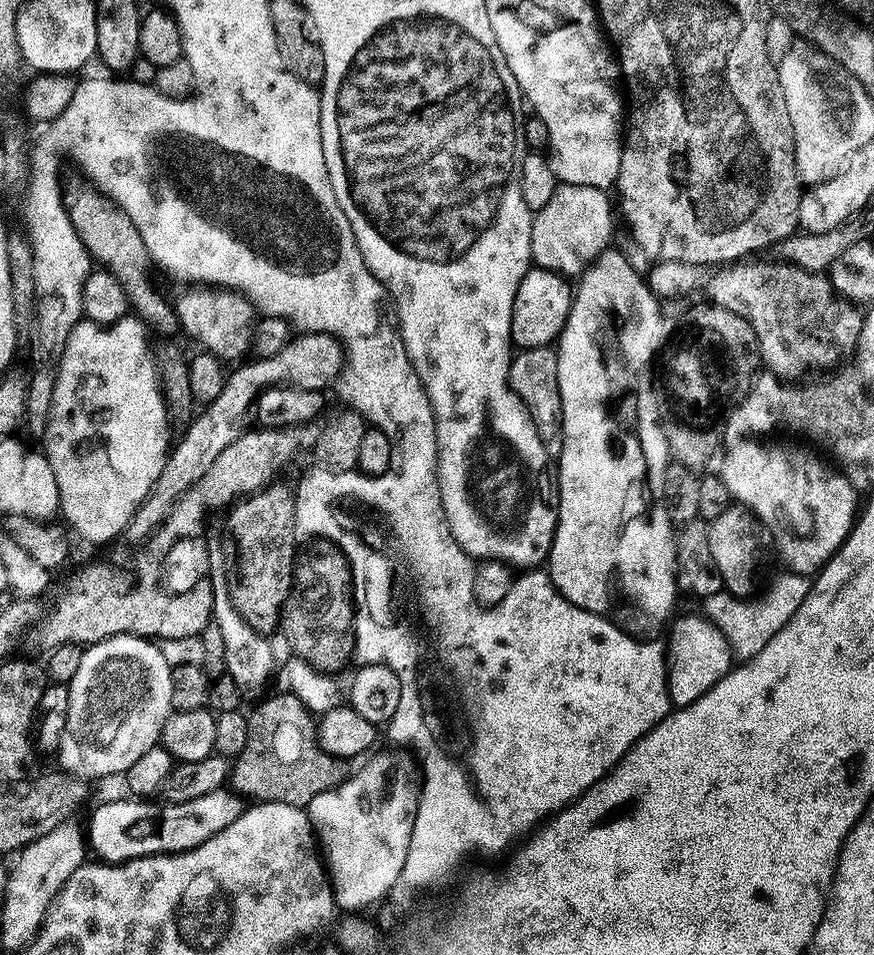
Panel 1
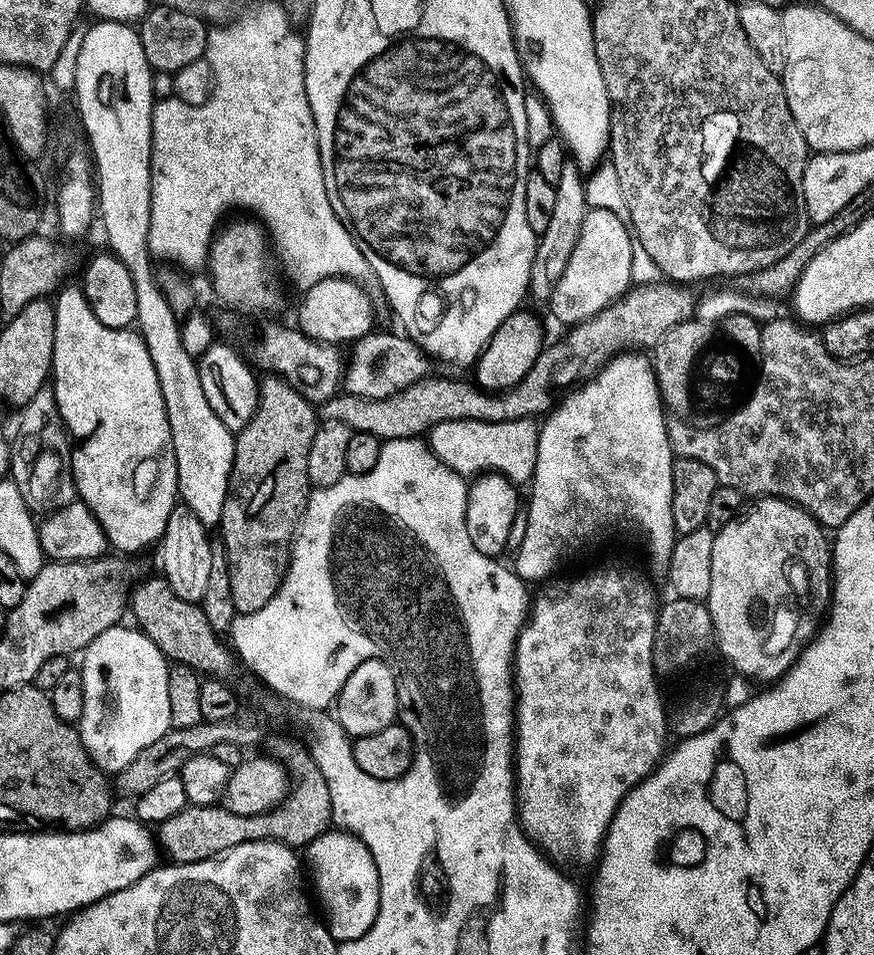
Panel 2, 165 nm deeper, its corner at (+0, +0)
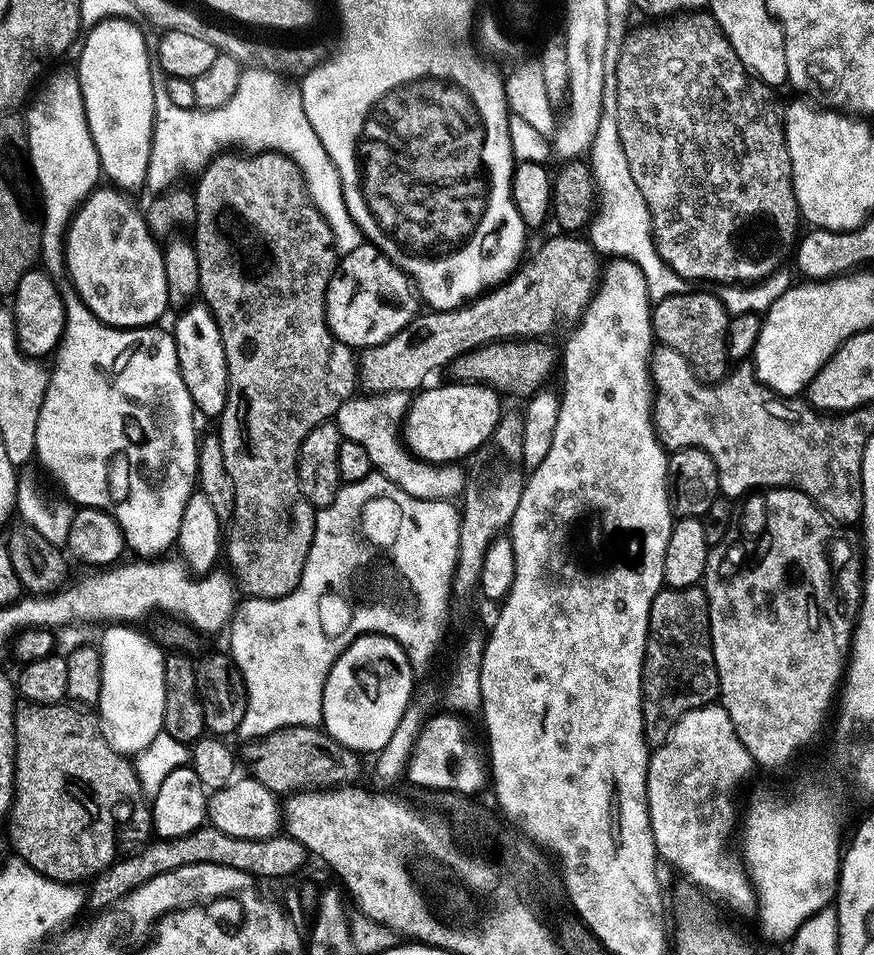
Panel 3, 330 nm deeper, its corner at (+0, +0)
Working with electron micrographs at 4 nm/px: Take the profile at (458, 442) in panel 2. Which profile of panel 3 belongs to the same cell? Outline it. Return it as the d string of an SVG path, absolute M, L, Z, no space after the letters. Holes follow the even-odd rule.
M391 392L385 396L364 394L340 407L340 413L336 415L334 422L339 426L345 440L358 442L358 446L362 446L366 454L370 454L373 469L402 490L406 490L406 494L419 500L451 501L456 498L452 496L459 497L465 491L465 469L460 466L425 464L413 457L402 439L402 425L409 407L410 396L406 392Z

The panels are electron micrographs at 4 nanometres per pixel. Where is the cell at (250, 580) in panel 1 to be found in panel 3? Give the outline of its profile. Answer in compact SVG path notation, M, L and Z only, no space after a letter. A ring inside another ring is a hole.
M265 151L259 154L239 154L240 156L230 156L234 154L221 154L205 168L202 175L199 177L200 185L194 188L194 193L197 202L197 220L194 225L194 243L196 246L196 253L198 254L198 266L202 270L202 282L200 283L200 296L203 303L207 304L208 309L214 314L214 318L220 327L222 334L222 346L226 350L226 366L228 367L228 401L226 402L226 410L218 418L218 435L222 442L222 454L226 454L226 470L230 470L230 478L234 478L234 494L236 495L236 505L234 506L234 518L232 519L230 527L226 532L226 560L232 563L230 568L231 575L234 577L239 591L245 597L254 600L281 600L290 594L294 594L294 590L298 590L298 586L302 582L302 574L306 570L306 562L310 558L310 550L314 546L314 534L316 533L316 518L318 515L317 509L312 507L310 501L302 494L302 488L298 482L298 462L300 461L300 451L302 450L302 442L306 442L306 438L310 438L310 434L318 426L329 423L333 418L340 413L340 407L346 402L350 402L358 392L358 356L353 349L348 345L343 344L342 341L337 340L335 334L328 329L328 287L332 281L333 274L336 273L338 267L338 255L336 256L336 248L332 245L332 228L324 221L324 216L315 208L313 201L308 195L308 189L304 187L304 177L300 175L299 168L296 167L295 162L289 160L287 156L281 156L279 152Z

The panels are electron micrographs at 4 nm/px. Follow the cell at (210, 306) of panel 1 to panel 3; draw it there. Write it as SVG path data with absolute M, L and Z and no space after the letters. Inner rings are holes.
M560 234L557 240L550 241L537 254L532 265L525 270L524 276L518 277L517 280L509 279L497 290L491 291L494 293L490 296L483 295L469 306L456 308L452 312L429 311L427 314L421 314L409 328L402 330L402 334L398 334L390 342L363 349L358 360L358 380L363 391L374 396L385 396L391 392L416 394L429 383L427 380L431 372L446 367L451 360L453 363L486 344L536 342L544 338L540 336L558 335L563 328L575 329L588 308L588 303L598 291L598 277L602 272L602 264L600 268L602 260L596 249L587 239L580 239L584 238L577 238L572 234Z

